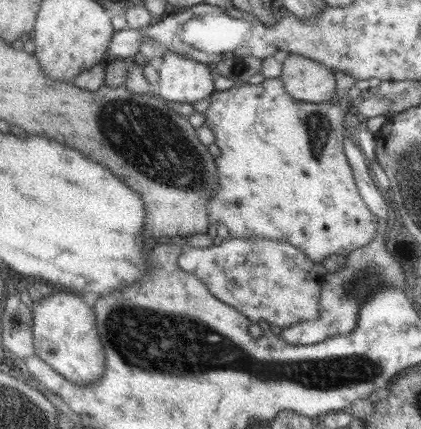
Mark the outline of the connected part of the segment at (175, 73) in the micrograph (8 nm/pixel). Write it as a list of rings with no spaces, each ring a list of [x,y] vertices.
[[[164,51],[159,60],[156,94],[166,102],[196,104],[215,90],[208,65]]]

